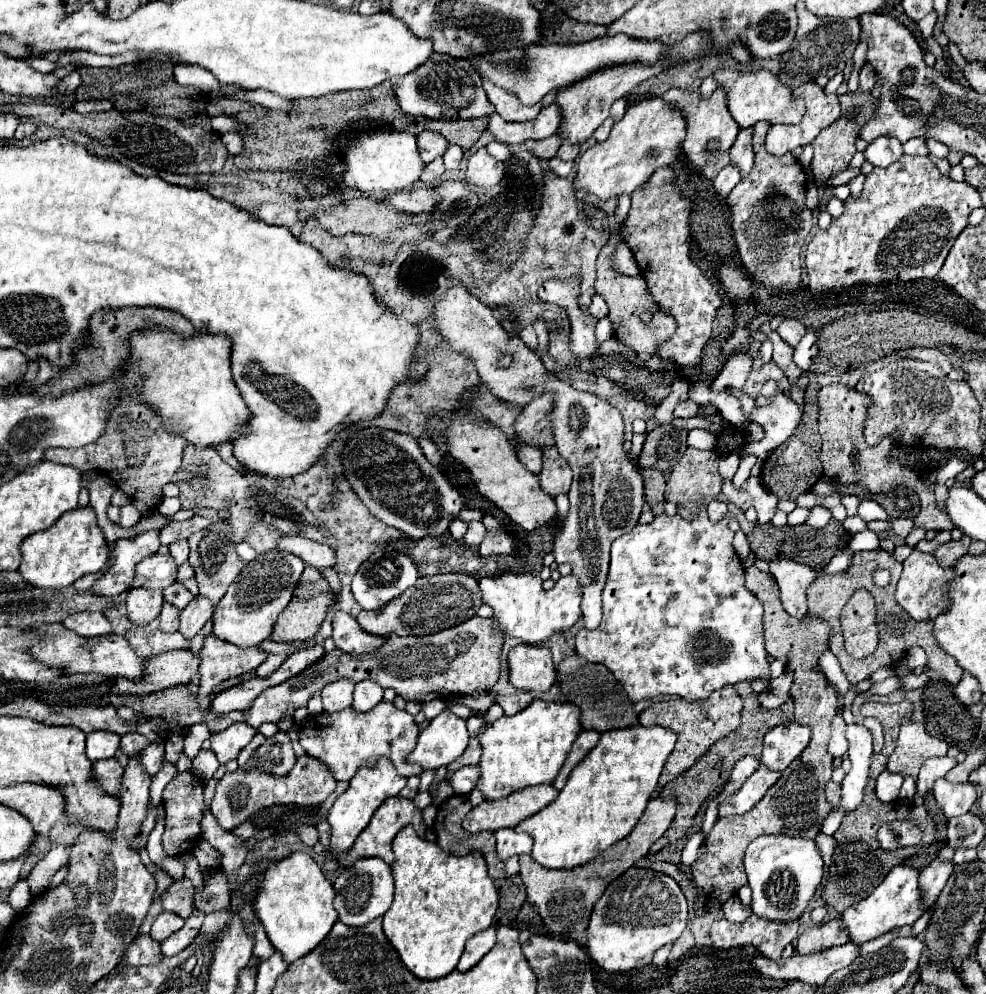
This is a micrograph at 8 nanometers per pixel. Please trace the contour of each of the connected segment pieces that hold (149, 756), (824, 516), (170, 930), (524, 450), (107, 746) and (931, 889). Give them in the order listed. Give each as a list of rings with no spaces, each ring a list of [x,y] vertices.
[[[158,740],[158,742],[150,742],[148,748],[144,748],[140,760],[142,760],[142,766],[146,768],[146,772],[150,776],[156,776],[160,772],[160,768],[164,766],[164,740]]]
[[[820,506],[820,508],[812,510],[812,514],[808,518],[808,524],[814,528],[823,528],[831,518],[832,514],[830,514],[830,510],[824,508],[824,506]]]
[[[162,912],[162,914],[156,918],[156,922],[154,922],[152,930],[150,930],[150,936],[152,936],[156,942],[162,942],[162,940],[166,940],[170,934],[174,934],[176,930],[180,930],[182,926],[184,926],[184,920],[182,920],[180,916],[176,916],[176,914],[172,914],[172,912]]]
[[[518,446],[516,448],[518,460],[534,474],[538,474],[542,470],[542,452],[540,448],[528,448],[528,446]]]
[[[92,732],[86,736],[86,754],[92,762],[114,758],[120,746],[120,736],[114,732]]]
[[[934,860],[928,868],[922,870],[920,874],[920,886],[924,888],[924,904],[930,906],[942,892],[944,884],[948,882],[952,874],[954,862],[952,860]]]

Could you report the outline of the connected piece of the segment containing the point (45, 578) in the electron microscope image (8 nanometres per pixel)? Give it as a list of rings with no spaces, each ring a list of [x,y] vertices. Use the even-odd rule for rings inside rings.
[[[78,506],[72,512],[66,512],[52,528],[28,536],[22,546],[22,564],[18,572],[22,578],[42,590],[58,590],[74,584],[78,578],[90,572],[98,572],[110,558],[108,542],[104,532],[96,522],[92,506]]]

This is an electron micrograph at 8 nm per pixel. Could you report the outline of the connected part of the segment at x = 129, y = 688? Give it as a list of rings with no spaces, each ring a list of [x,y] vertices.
[[[172,650],[146,660],[146,676],[138,682],[116,678],[114,694],[150,694],[178,684],[190,684],[198,672],[200,656],[190,650]]]

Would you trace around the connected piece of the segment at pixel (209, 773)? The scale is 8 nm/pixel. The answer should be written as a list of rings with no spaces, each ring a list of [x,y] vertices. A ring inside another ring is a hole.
[[[202,750],[202,752],[192,760],[192,774],[196,774],[200,780],[210,780],[210,778],[214,776],[214,772],[216,772],[218,766],[220,766],[220,764],[218,764],[214,752],[212,752],[212,750],[208,750],[208,752]]]

